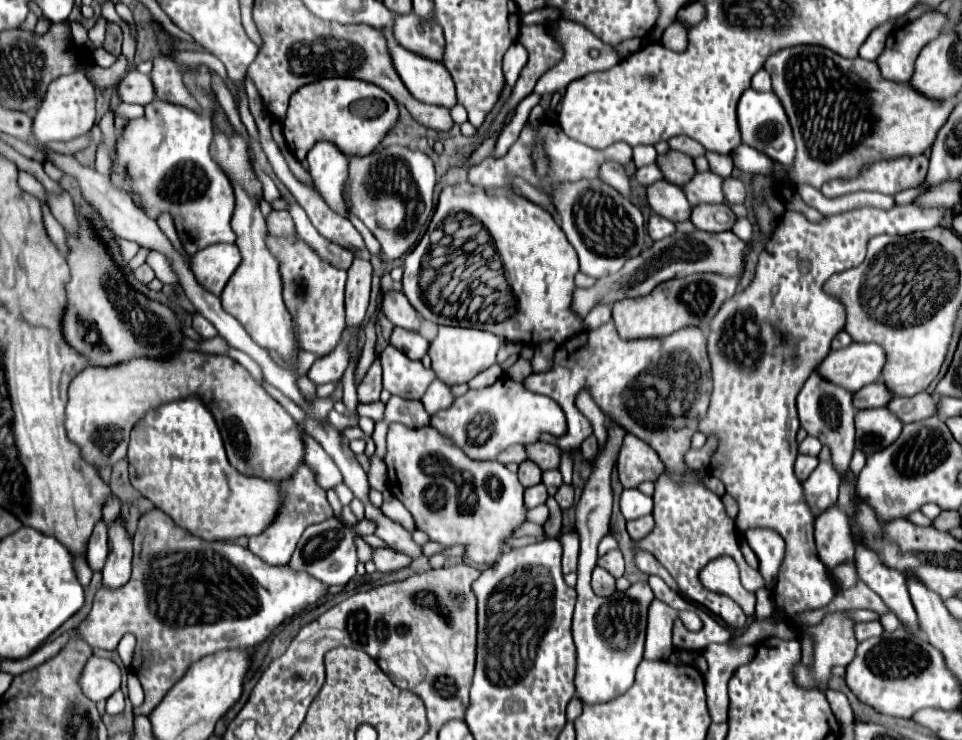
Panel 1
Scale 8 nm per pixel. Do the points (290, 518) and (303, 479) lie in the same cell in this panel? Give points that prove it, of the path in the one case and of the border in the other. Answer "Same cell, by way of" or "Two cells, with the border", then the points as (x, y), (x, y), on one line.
Same cell, by way of (292, 498)

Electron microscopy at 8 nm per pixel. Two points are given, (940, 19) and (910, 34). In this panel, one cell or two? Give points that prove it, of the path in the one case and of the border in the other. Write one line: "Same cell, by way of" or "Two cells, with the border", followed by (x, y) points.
Same cell, by way of (926, 33)

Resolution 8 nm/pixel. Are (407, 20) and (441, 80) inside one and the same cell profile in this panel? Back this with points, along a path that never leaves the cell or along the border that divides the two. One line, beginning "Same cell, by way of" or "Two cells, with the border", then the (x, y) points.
Two cells, with the border (393, 27), (396, 40), (404, 48), (430, 58), (430, 60), (442, 61)

